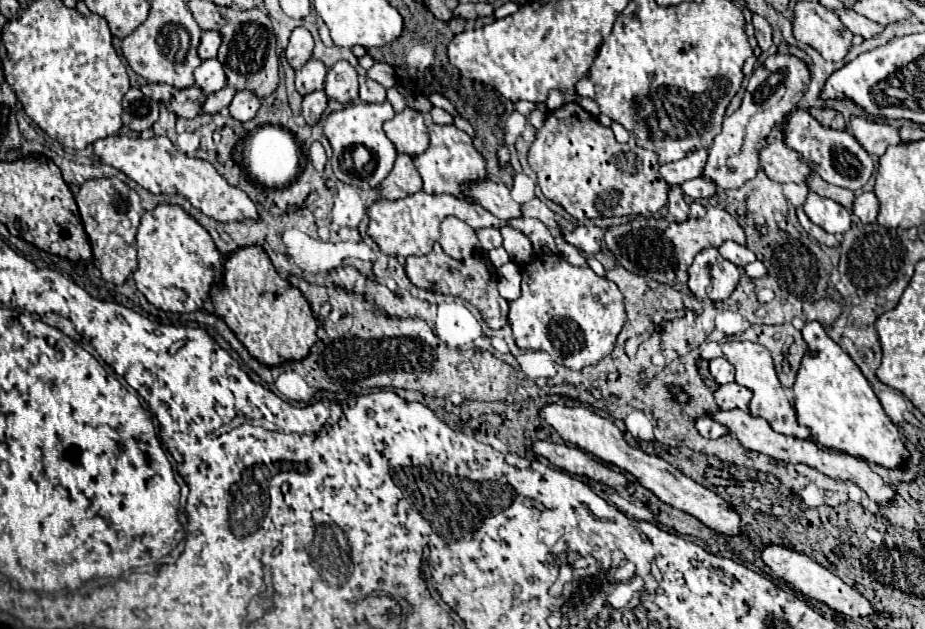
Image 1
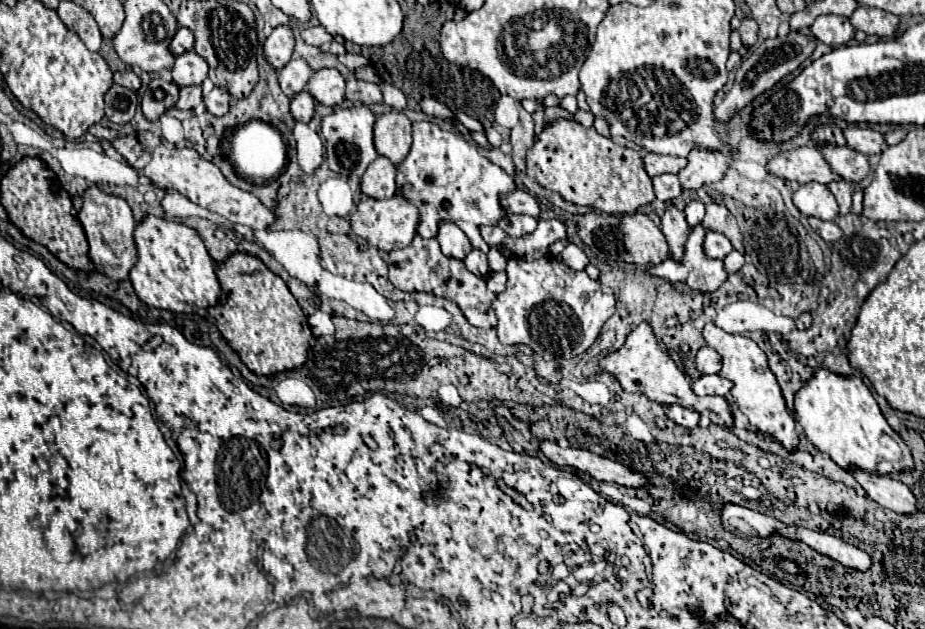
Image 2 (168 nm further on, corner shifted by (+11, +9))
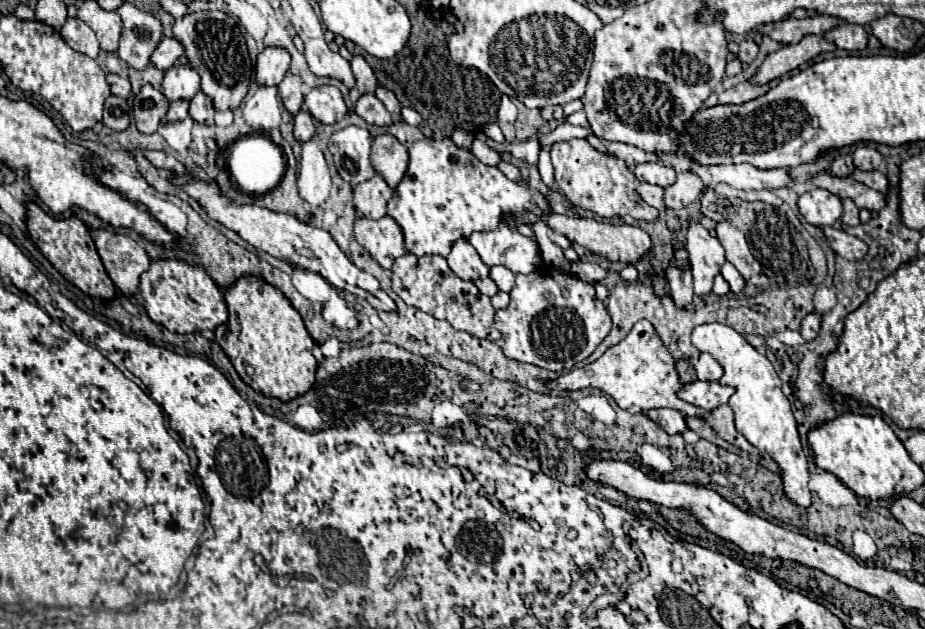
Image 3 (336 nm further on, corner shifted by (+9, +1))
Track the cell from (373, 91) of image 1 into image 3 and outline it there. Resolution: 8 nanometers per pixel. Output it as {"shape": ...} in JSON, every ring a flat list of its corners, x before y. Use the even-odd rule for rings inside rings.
{"shape":[[361,95,355,103,355,113,359,117,363,117,367,123,371,125,379,125,379,127,387,127,393,123,393,115,383,107,383,103,373,95]]}

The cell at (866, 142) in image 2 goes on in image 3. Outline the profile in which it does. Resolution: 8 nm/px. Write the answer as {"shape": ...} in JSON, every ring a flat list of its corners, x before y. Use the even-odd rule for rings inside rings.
{"shape":[[859,145,859,147,853,151,853,163,855,163,855,167,861,169,861,171,875,171,875,169,879,169,881,159,883,159,883,157,879,155,879,151,875,151,875,149,869,147,869,145]]}

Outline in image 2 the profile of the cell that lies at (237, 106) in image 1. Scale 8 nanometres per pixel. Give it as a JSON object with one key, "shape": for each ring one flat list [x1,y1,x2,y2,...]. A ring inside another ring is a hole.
{"shape":[[215,87,209,95,205,95,203,101,205,101,209,113,213,113,217,117,225,115,229,111,229,107,231,107,231,95,225,89,219,89,219,87]]}

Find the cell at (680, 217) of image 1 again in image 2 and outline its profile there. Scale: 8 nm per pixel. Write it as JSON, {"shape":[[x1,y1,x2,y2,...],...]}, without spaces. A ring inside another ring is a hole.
{"shape":[[673,203,665,207,665,213,661,217,661,231,669,243,673,259,679,259,683,255,683,245,687,241,689,225,685,221,685,213]]}

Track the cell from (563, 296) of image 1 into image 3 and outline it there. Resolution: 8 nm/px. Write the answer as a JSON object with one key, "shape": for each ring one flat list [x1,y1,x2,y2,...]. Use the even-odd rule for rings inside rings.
{"shape":[[541,265,541,269,527,273,527,275,515,275,515,287,511,291,511,303,507,309,499,309,495,315,495,327,503,335,503,353,509,359,533,363,549,371,571,371,577,363,587,359,599,343,607,337,611,329,611,317,605,309,605,305,595,297,595,289,591,283,585,283,573,275,561,273,559,269,553,269,551,265]]}

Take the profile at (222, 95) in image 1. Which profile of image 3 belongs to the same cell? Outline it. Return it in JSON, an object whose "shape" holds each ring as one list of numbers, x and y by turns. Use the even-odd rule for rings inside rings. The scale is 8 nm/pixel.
{"shape":[[173,101,173,103,169,105,167,115,163,117,163,123,183,121,183,119,187,117,187,111,189,111,189,101]]}

